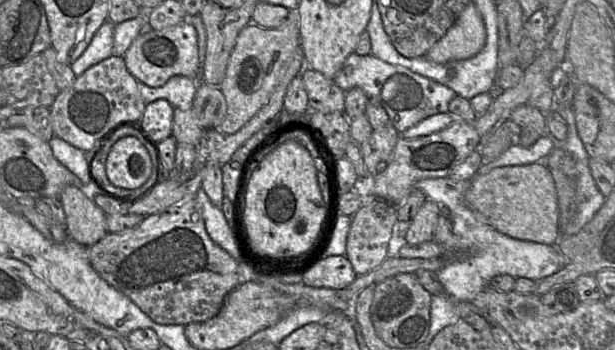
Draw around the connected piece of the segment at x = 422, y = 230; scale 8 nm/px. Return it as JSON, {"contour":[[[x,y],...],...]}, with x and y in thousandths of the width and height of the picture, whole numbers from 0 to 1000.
{"contour":[[[694,571],[681,597],[659,671],[659,691],[675,703],[706,686],[715,591]]]}

